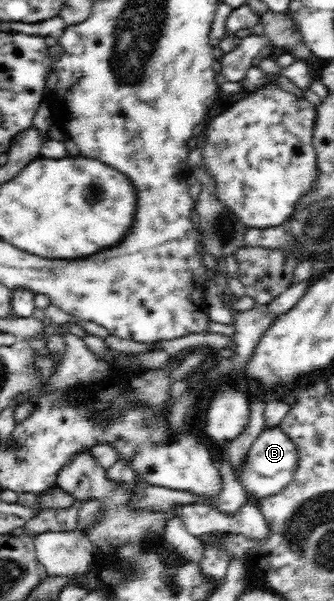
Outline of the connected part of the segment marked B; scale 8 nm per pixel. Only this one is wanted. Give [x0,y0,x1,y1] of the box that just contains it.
[238,427,298,498]

